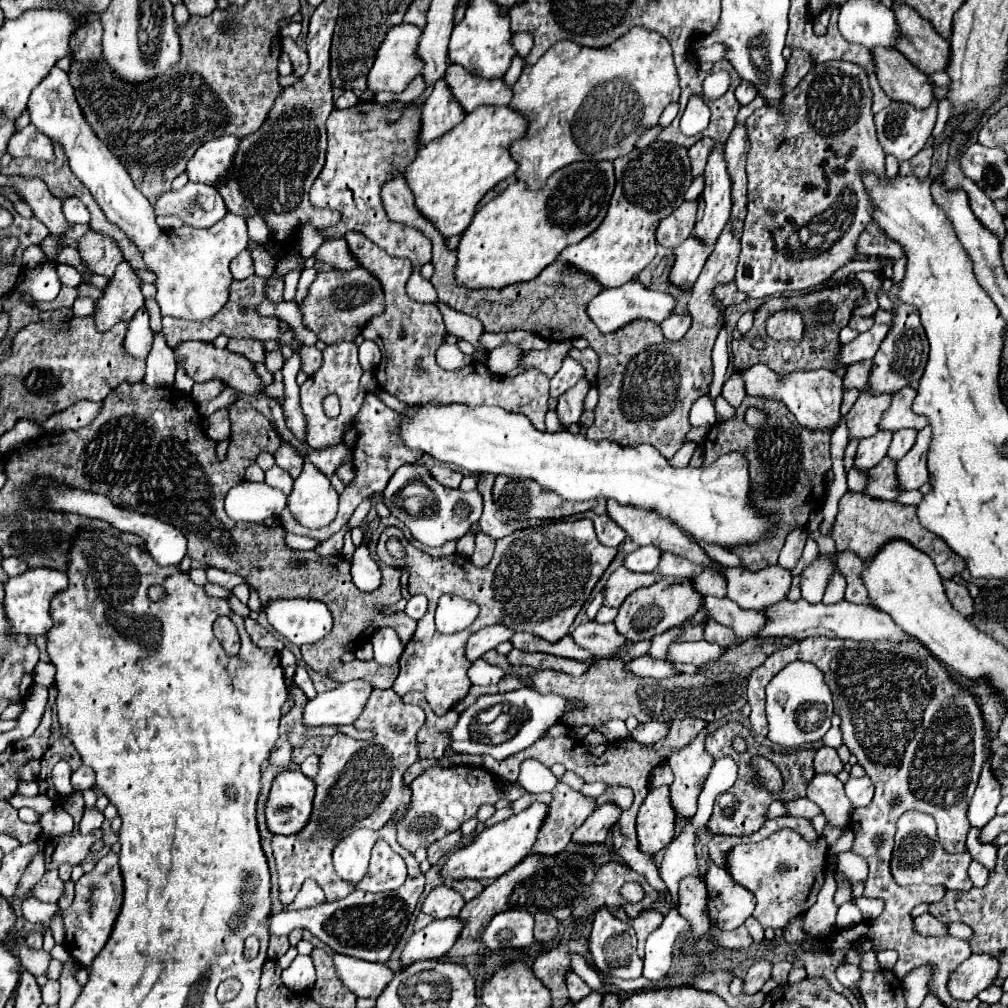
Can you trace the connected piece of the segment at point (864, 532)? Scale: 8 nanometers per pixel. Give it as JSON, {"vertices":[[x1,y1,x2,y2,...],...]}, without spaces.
{"vertices":[[846,491,838,503,838,517,836,517,834,531,832,531,832,539,836,541,836,549,838,551,850,549,858,557,868,559,876,553,878,545,882,547,888,541,888,537,890,539,902,537,902,539,910,541,914,547,918,547,920,551,928,553,932,557,932,561,936,563,936,569,942,575,942,579,950,579,952,575,962,573,966,567,966,565,962,565,960,555,956,555,944,543,944,539,940,539,938,535,930,533,926,527,920,525,914,505,900,505,898,501,884,501,884,499,874,499,866,493]]}

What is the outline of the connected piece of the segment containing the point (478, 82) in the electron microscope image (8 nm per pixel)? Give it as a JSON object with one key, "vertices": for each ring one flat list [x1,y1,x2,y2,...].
{"vertices":[[450,65,446,69,446,81,468,113,484,103,508,105,512,101,512,87,506,85,504,77,484,79,476,77,462,65]]}

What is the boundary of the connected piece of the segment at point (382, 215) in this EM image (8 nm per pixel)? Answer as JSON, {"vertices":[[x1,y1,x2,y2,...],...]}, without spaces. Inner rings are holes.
{"vertices":[[358,101,354,107,350,109,334,109,326,121,326,127,328,127,328,153,326,153,326,165,324,165,324,171,318,175,316,183,310,187,310,203,318,209,332,209,332,211,338,211,342,213,342,223,332,227,332,229,326,229,324,233,332,239,336,237,342,237,346,231,360,231,364,233,372,243,376,243,378,247,382,247,384,251,388,251,388,255,398,255,398,257,406,257,412,261,414,265,414,273,410,275,408,279,408,295,420,303,436,303,440,313,444,315,444,325,446,325,446,331,454,337,462,337,466,341,470,341,476,349,482,349,484,355,488,355,490,351,486,351,480,343,480,337,484,333,484,327,480,325,480,321,476,317,470,317,470,315,464,315,460,311,454,311,446,305,442,305,436,297,436,291,432,287,432,283,428,279,424,279,420,275,420,265,428,263,430,257,432,257,432,245,430,241,416,229,412,227,404,227,402,223,394,223,390,221,384,210,381,191,382,185,388,183,390,179,394,179,396,175,404,175,406,173,406,167,416,159,418,155,418,141,420,141,420,129,422,129,422,105,424,103,400,103,400,101,392,101,388,105,380,105,380,103,372,103,372,101],[390,111,400,111,400,119,398,121,388,121,388,113]]}

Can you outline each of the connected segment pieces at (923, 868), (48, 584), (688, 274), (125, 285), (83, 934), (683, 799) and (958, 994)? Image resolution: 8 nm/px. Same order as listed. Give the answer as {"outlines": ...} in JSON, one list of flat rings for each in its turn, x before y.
{"outlines":[[[906,811,898,819,898,833,896,833,896,845,892,853,892,875,898,885,938,885,942,883,946,889,952,891,968,891,972,889,972,881,968,877,968,865,972,857,968,853,948,853,940,847,936,839,936,823,930,815,924,815,920,811]],[[28,569,18,577,10,577,8,583,4,585,6,597,4,597,4,607,8,617,12,619,12,631,20,631,24,635,44,635,52,627,52,617,50,617,50,603,52,597,58,591,64,591,68,587,68,577,62,571,56,569]],[[688,237,678,249,674,249,676,263,670,271,670,283,678,287,692,287,712,251,714,245,702,243,696,237]],[[122,261,116,267,112,281,104,289,104,297,96,303,98,331,106,331,108,327,112,327,112,323,118,323,120,319,132,319,132,315,144,305,140,287,142,279,136,275,128,261]],[[108,853,102,859,98,859,94,871,84,873,78,881,76,881,76,903,80,903,80,899,84,899,84,895,88,891,96,889,96,903,92,903,92,911,80,911,78,907,70,907,68,911,62,911,64,917,64,927,66,927,66,949,70,951,70,955,80,961,80,965,88,967,94,957,102,951,102,947,106,945,106,941,110,939,112,927,116,923,116,917,120,913,122,907,122,895,124,895,124,885,122,885,122,873,120,873,120,865,118,865,118,855]],[[704,727,696,739,678,751,672,751,668,757,668,765,674,771,674,783,670,785,672,803,676,807,676,813,682,817,692,817,696,813,698,795,714,763,714,759,704,749,706,735,708,727]],[[970,955,948,981,950,995,956,999,972,999,982,989,994,983,1000,971,1000,961,994,955]]]}

